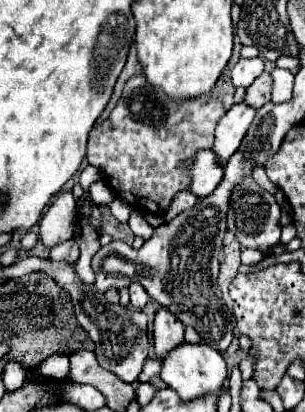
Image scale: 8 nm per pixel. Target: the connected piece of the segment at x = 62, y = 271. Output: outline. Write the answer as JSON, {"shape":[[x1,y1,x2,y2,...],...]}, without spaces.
{"shape":[[28,257,18,261,18,267,32,267,36,271,44,271,48,273,58,287,62,287,64,291,68,291,72,295,72,305,78,317,78,323,84,327,84,331,92,337,92,341,96,343,96,357,98,363,112,371,114,375,118,375,120,379,134,383,144,367,144,361,148,357,148,333,146,333,146,315,142,311,134,311,134,309,126,309,122,305,112,305,106,301,104,293,96,293,94,285,84,285,78,275,74,273,74,267,68,263,56,263,56,261,48,261,48,259,38,259,38,257]]}

